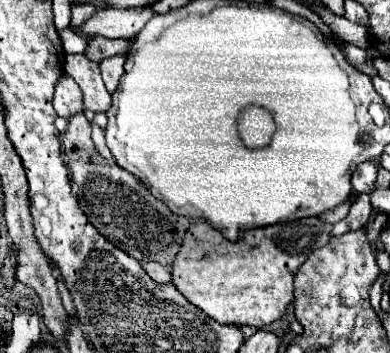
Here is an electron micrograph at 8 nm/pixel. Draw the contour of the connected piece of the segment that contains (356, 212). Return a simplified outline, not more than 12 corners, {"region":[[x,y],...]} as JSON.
{"region":[[368,194],[358,196],[350,214],[334,226],[332,236],[366,226],[372,206]]}

